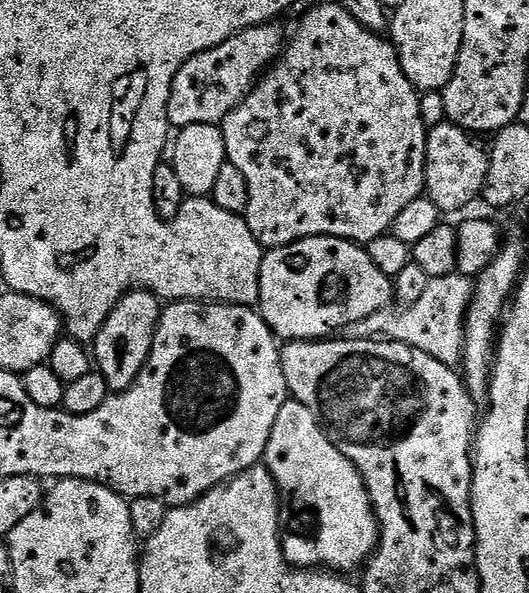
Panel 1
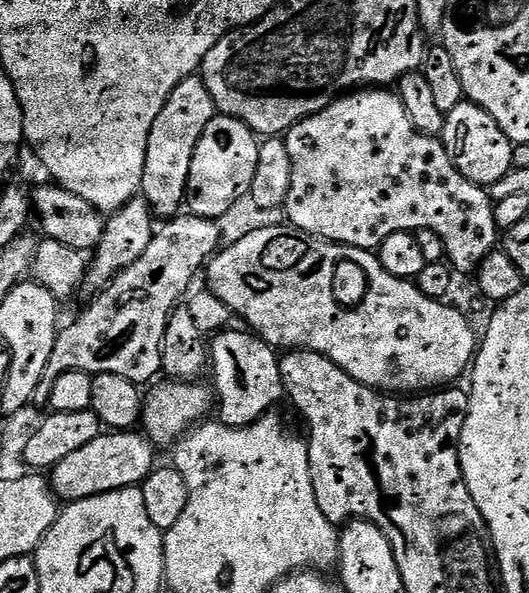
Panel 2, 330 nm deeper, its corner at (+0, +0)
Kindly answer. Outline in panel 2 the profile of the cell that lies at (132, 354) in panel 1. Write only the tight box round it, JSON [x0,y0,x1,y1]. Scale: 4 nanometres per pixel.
[140,75,217,218]

